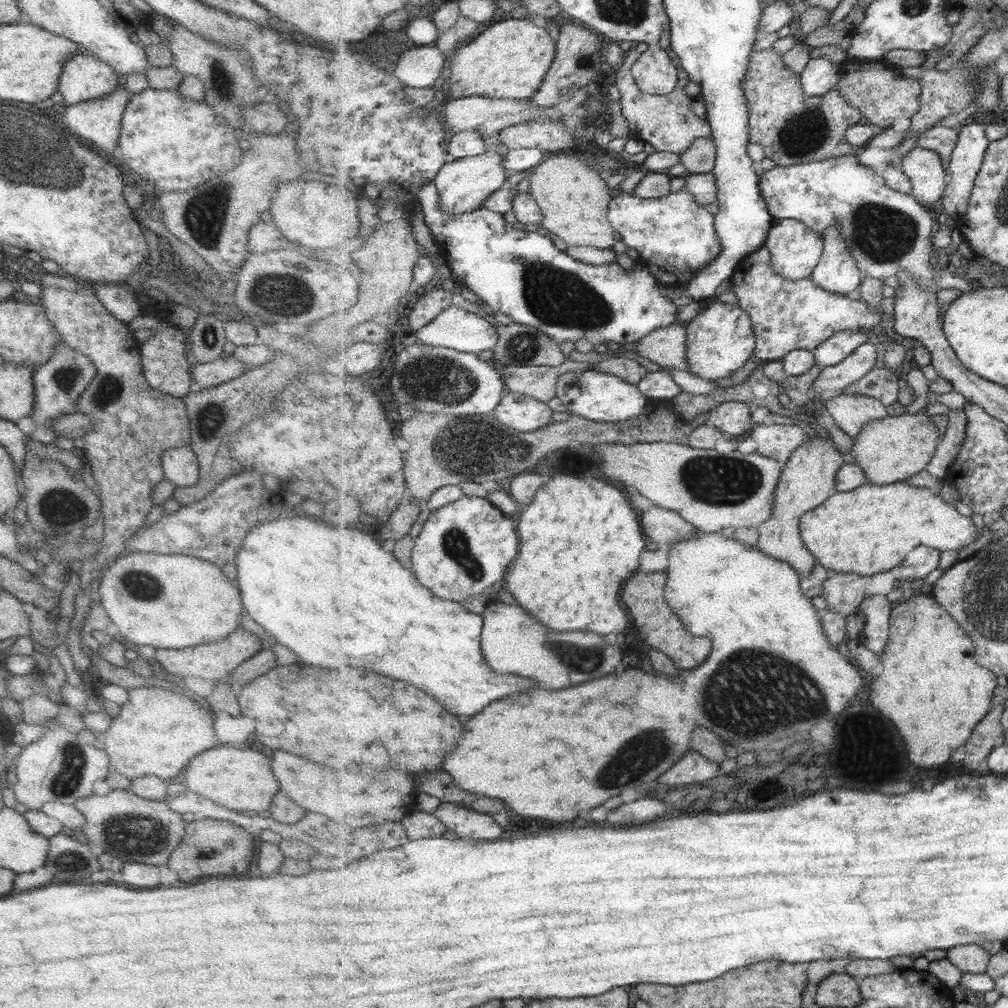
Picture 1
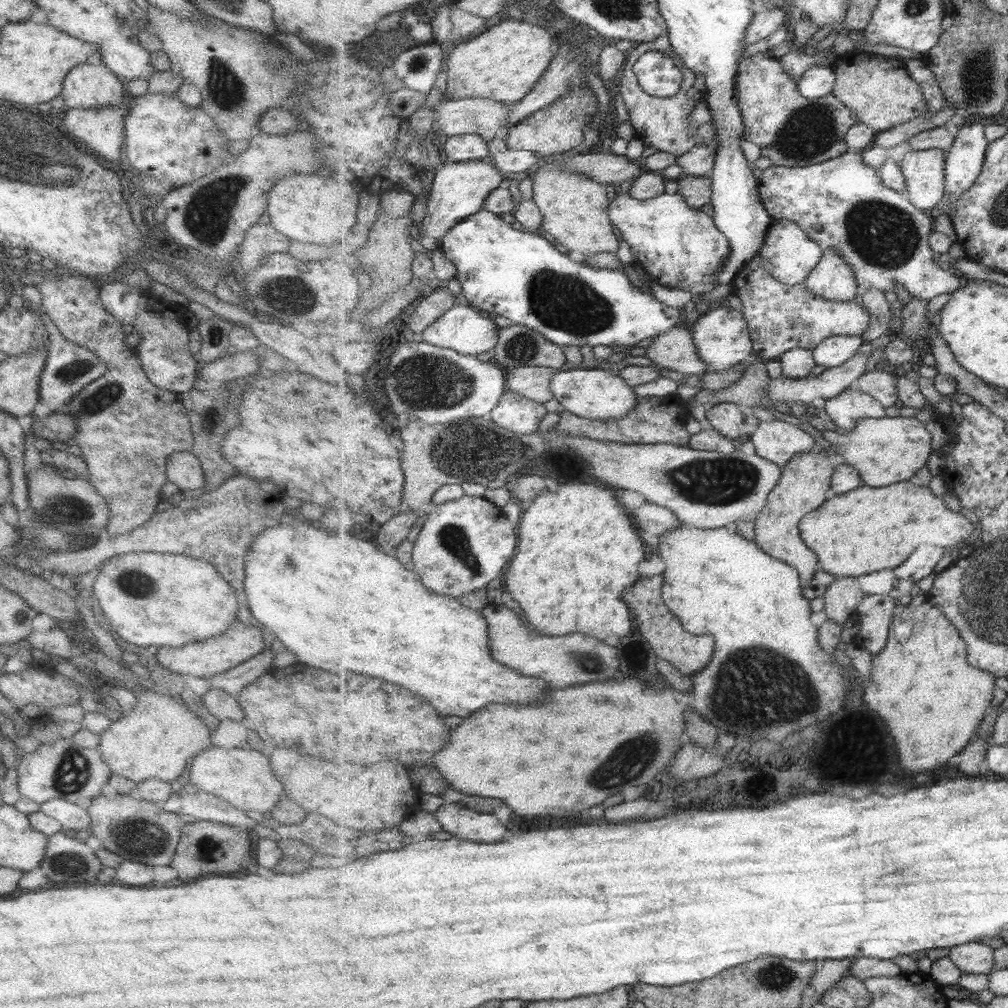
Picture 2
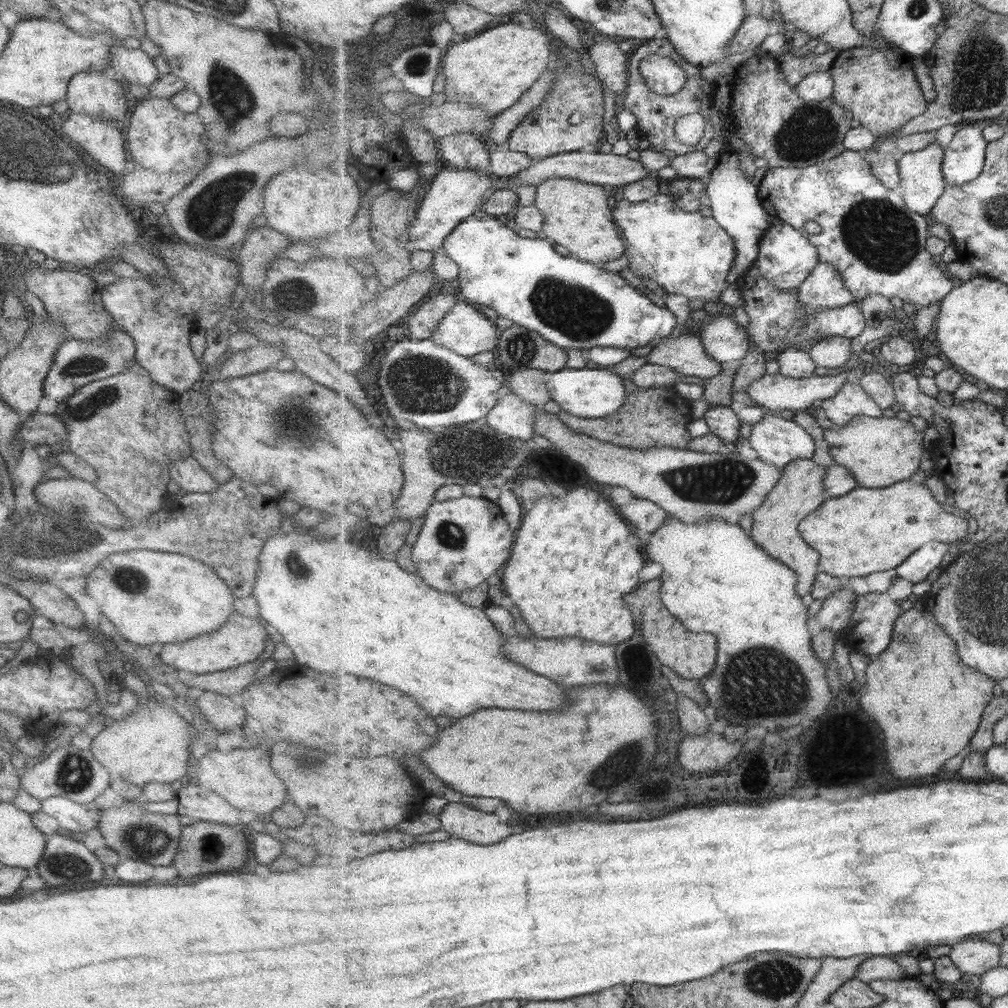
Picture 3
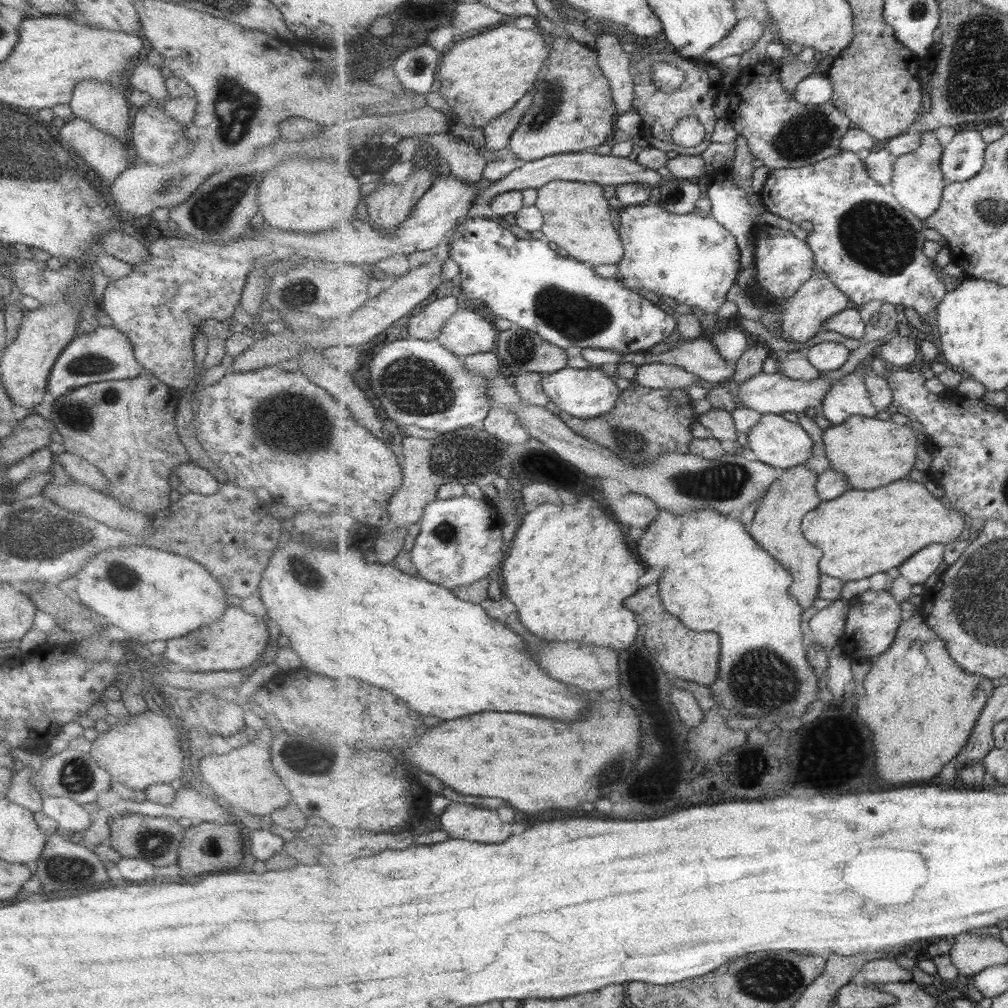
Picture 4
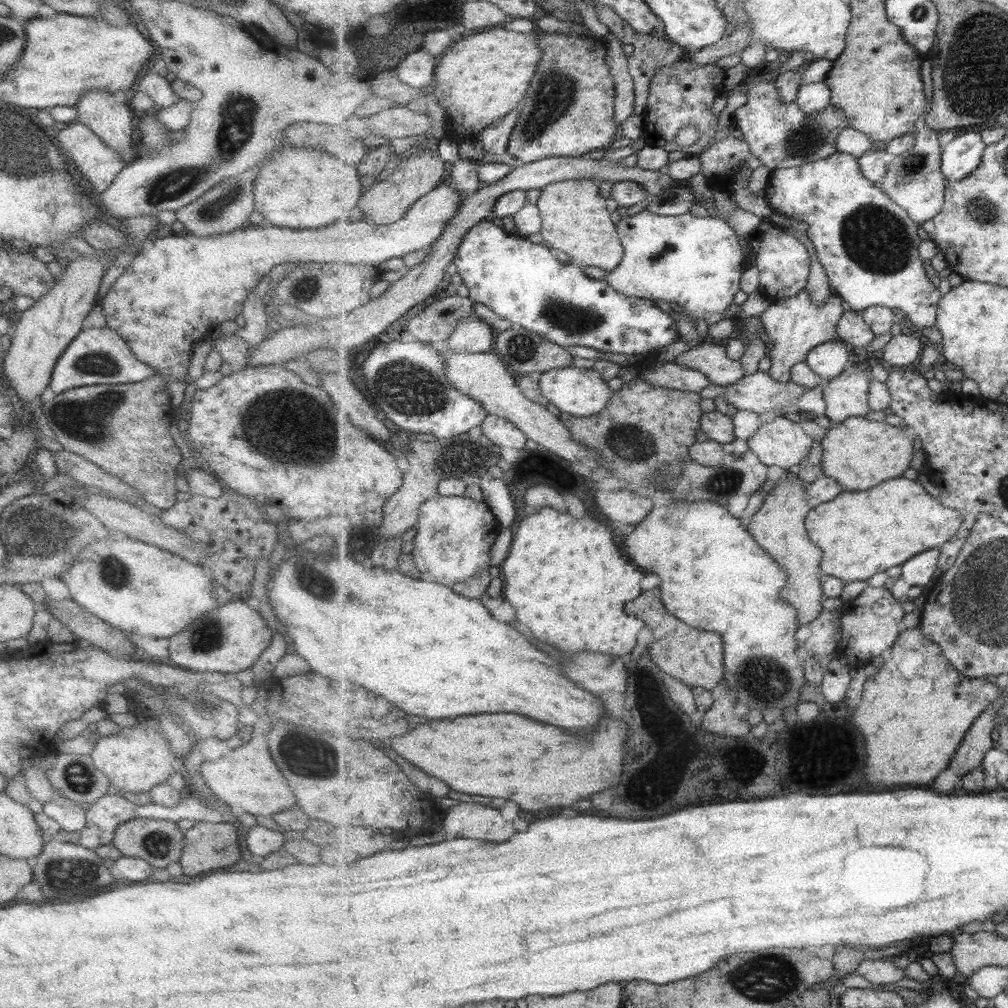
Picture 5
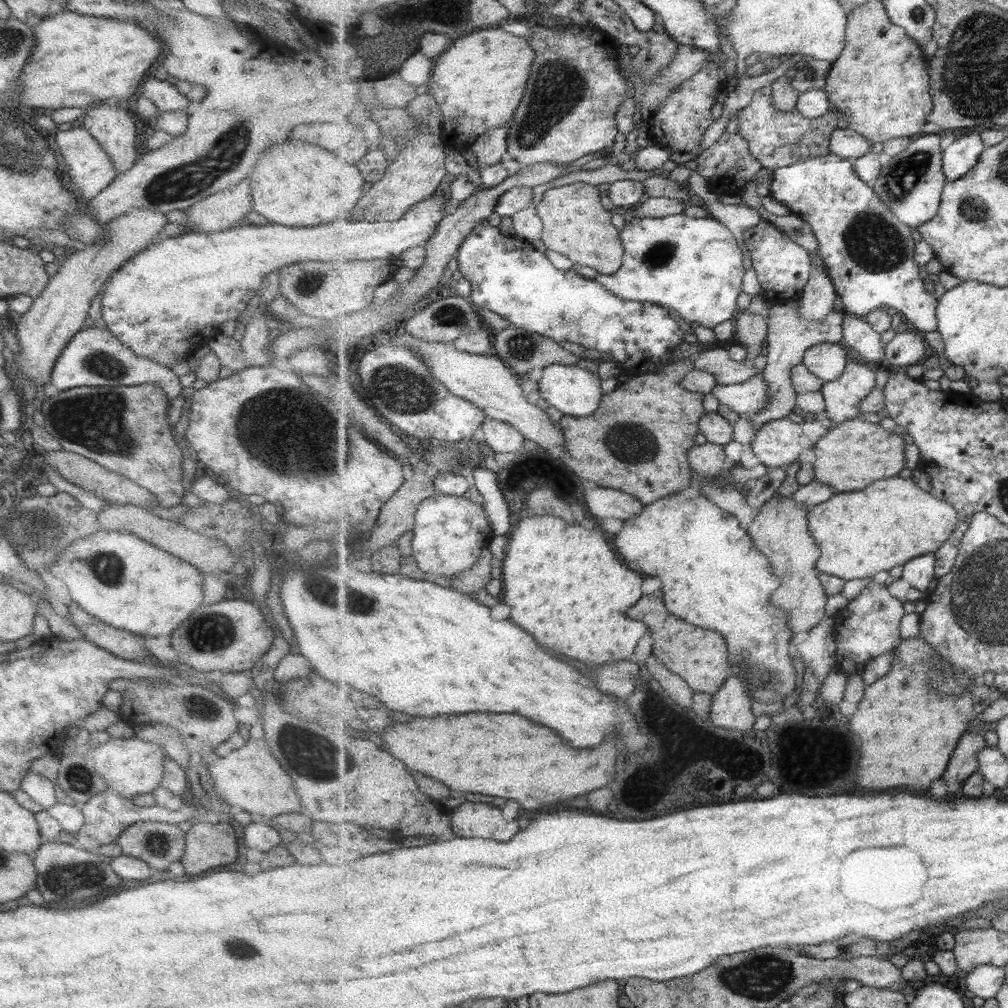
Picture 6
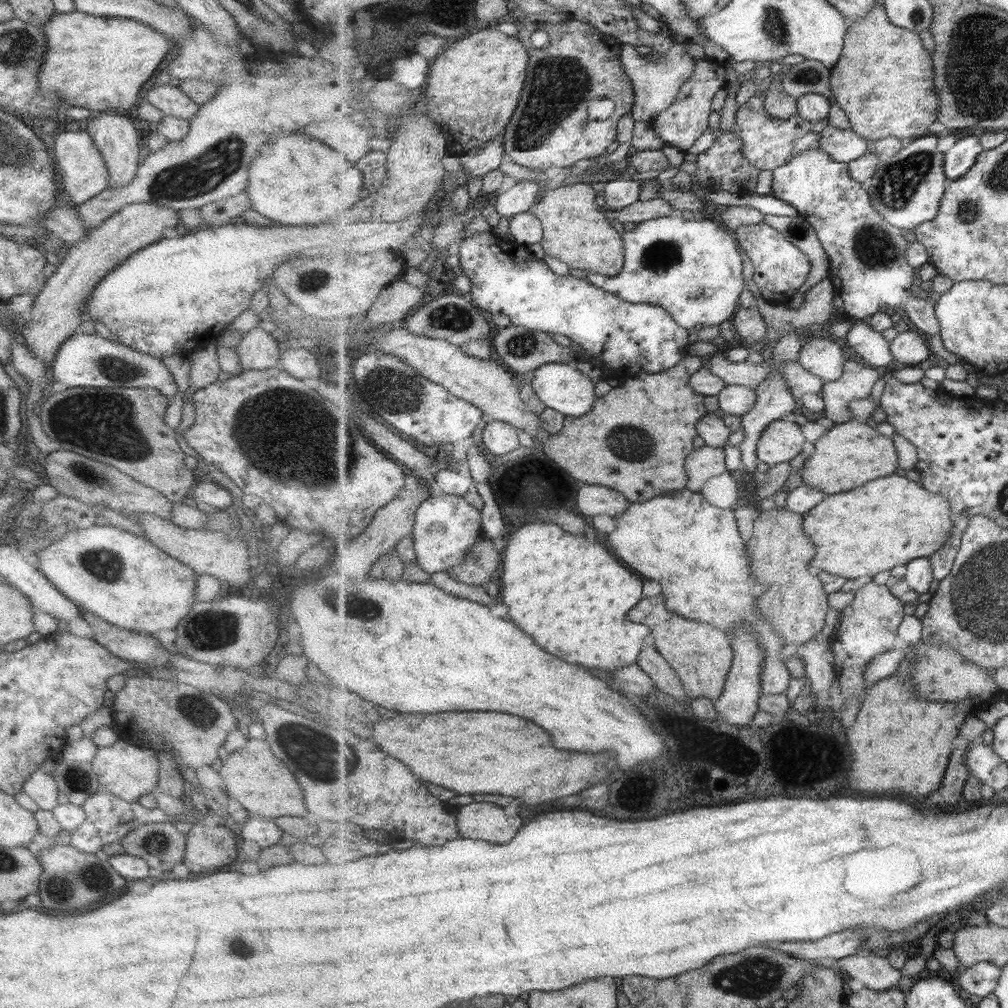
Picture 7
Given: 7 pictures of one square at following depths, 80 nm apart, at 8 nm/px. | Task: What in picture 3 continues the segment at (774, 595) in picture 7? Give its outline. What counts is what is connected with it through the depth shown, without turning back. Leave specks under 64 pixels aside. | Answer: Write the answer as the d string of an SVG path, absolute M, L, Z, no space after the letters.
M800 458L789 463L782 471L780 482L767 497L761 508L754 514L753 540L760 544L765 552L778 561L789 565L799 577L798 593L809 600L811 589L816 583L820 554L809 546L801 536L800 522L815 513L827 499L825 481L828 468L808 458Z

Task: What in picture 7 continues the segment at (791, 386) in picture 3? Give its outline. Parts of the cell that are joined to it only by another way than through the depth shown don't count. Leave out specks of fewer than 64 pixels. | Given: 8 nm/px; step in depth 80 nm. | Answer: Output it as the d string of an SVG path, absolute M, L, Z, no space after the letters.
M727 385L718 394L719 411L730 415L745 416L751 412L758 401L754 388L741 385Z

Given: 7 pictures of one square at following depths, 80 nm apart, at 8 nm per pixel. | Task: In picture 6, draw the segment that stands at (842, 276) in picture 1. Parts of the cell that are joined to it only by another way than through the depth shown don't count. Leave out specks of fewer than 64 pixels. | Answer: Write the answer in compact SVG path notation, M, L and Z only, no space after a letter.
M800 298L787 301L782 305L772 305L770 307L769 312L769 332L768 332L768 358L767 369L765 369L764 377L765 380L769 383L770 386L770 398L769 404L756 412L756 414L752 415L752 421L755 425L756 432L764 427L765 423L768 423L772 420L779 420L782 418L787 418L789 414L791 414L793 407L797 406L798 395L799 393L796 391L794 387L794 382L792 381L793 370L803 364L803 360L805 357L805 353L813 346L817 346L818 344L827 343L837 343L839 340L844 340L844 313L839 310L833 309L824 319L810 321L804 319L800 315L800 307L801 301Z

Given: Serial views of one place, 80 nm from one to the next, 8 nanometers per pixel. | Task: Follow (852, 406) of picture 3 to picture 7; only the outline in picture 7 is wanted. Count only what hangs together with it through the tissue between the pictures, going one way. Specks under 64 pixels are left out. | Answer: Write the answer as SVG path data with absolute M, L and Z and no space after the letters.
M847 361L844 376L835 382L825 382L821 392L826 404L825 416L834 424L845 424L853 419L850 404L871 396L875 382L884 372L864 364Z

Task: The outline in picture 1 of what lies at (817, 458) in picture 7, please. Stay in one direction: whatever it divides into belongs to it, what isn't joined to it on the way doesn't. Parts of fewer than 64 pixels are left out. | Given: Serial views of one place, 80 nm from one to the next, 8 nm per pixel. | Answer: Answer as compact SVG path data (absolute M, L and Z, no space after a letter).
M922 411L874 420L854 440L849 460L863 468L869 482L878 485L906 481L923 472L935 458L940 442L933 418Z

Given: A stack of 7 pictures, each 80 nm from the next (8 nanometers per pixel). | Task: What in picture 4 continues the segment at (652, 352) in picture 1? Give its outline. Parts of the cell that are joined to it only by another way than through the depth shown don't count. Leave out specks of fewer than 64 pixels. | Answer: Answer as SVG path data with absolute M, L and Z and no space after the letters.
M680 340L672 349L655 355L647 350L629 352L623 356L621 363L632 363L637 368L647 364L662 363L685 369L687 373L696 374L698 378L720 383L723 379L734 375L736 370L727 368L727 361L719 354L717 347L707 340Z

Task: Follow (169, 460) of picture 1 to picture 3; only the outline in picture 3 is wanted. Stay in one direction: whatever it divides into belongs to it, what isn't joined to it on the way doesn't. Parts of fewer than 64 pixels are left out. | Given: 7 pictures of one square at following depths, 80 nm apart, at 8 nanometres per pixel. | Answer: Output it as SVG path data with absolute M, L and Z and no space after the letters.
M191 455L169 463L168 475L170 480L187 493L206 493L218 487L213 477Z

